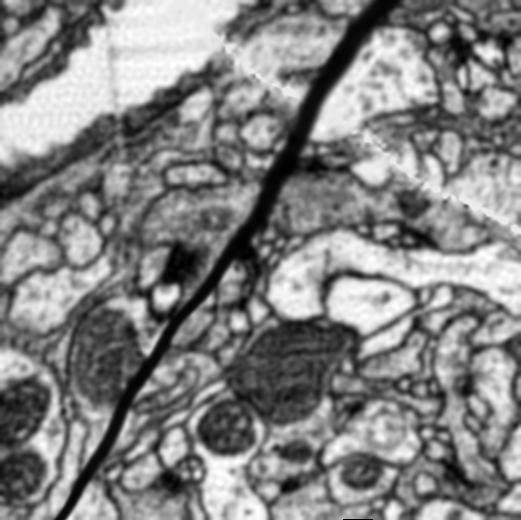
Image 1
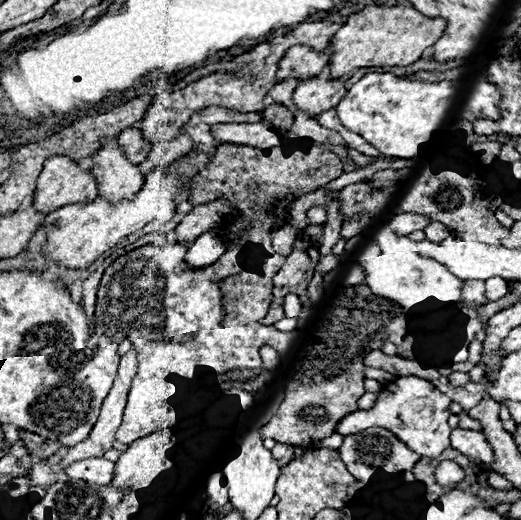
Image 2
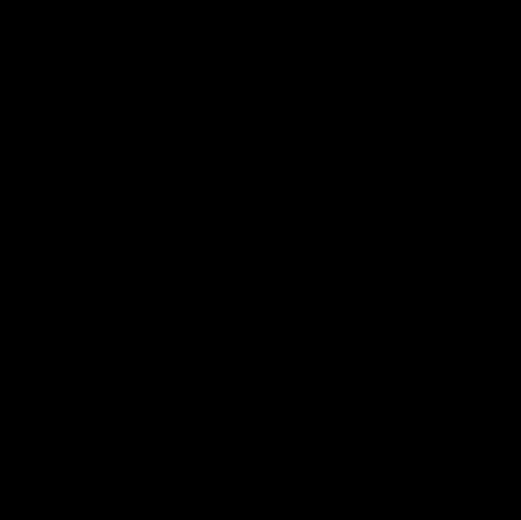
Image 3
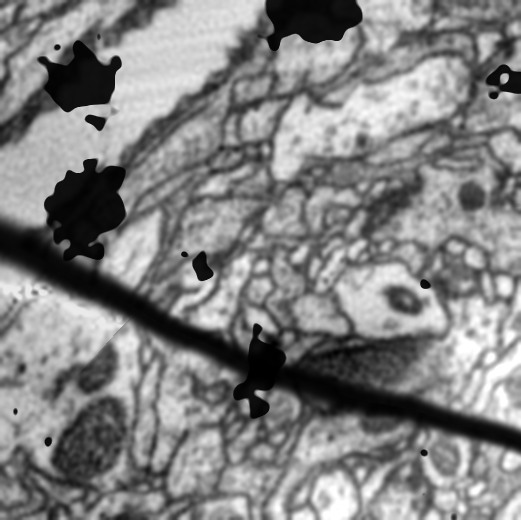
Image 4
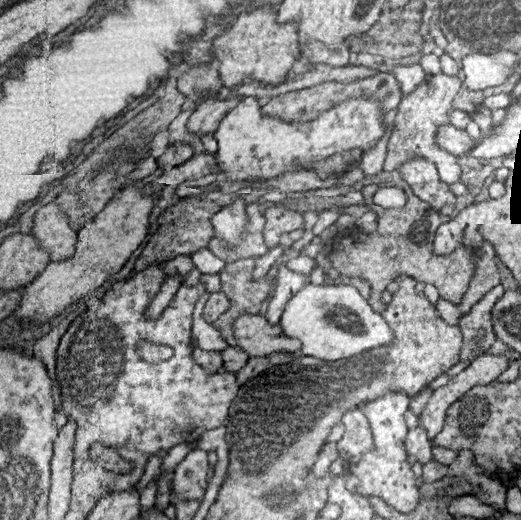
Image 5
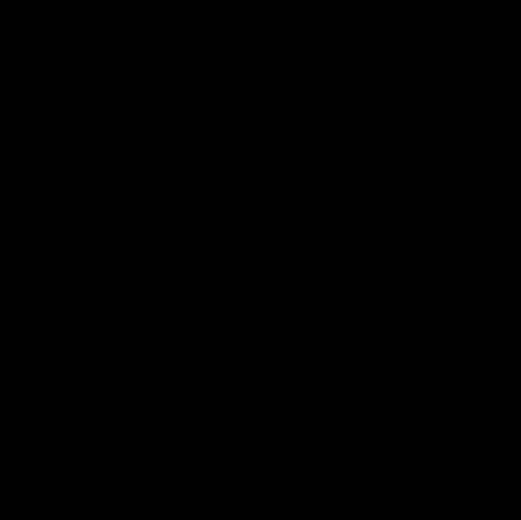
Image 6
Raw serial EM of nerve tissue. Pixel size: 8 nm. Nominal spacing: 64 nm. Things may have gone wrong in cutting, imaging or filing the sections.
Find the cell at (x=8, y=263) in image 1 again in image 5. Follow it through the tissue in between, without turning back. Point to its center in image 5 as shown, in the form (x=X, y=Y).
(x=18, y=261)

